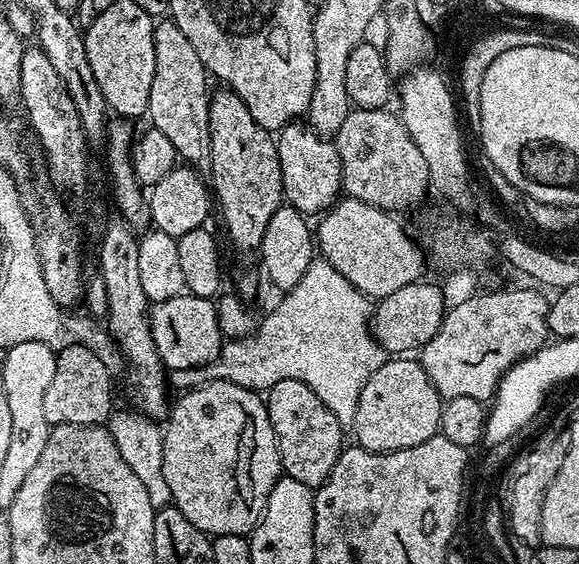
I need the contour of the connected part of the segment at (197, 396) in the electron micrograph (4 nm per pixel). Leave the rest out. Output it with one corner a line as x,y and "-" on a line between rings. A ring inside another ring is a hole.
214,380
210,384
202,384
199,388
191,388
183,391
179,400
173,401
168,413
168,419
164,424
163,438
163,466
165,481
171,491
173,507
178,508
201,532
209,534
211,537
223,536
224,534
240,534
246,536
254,531
258,521
262,519
262,512
268,502
268,494
272,494
272,486
276,486
279,476
283,475
282,459
280,450
276,442
276,434
272,430
272,422
268,418
265,399
257,391
249,388
241,388
227,380

